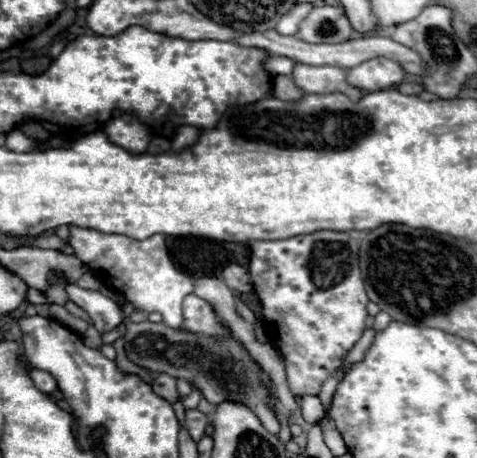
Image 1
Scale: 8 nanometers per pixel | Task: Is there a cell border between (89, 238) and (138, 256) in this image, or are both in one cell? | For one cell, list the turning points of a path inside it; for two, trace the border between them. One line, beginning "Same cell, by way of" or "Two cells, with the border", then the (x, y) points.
Same cell, by way of (117, 250)

